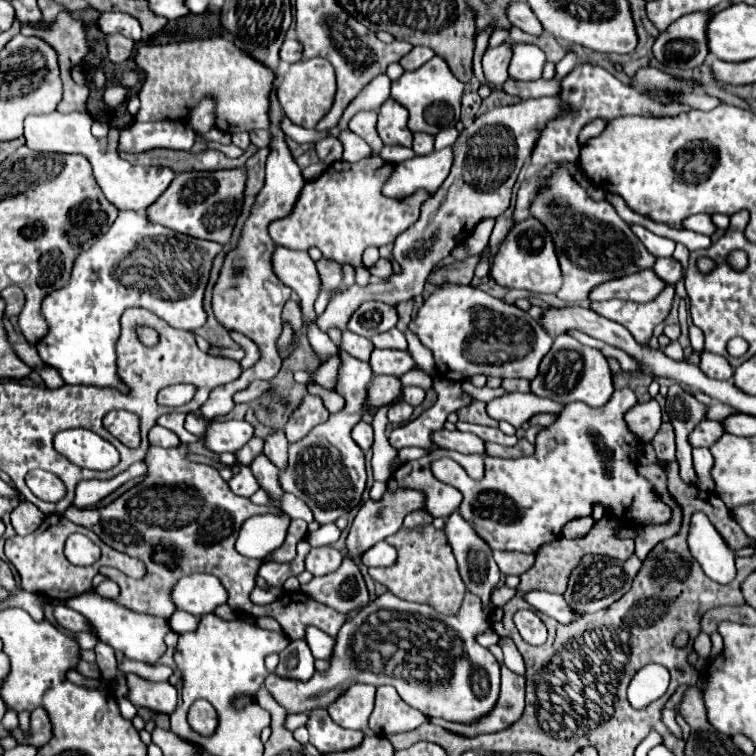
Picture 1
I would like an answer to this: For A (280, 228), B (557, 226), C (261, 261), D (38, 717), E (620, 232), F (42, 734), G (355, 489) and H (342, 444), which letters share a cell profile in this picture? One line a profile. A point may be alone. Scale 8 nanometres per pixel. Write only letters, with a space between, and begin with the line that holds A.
A
B E
C
D F
G H

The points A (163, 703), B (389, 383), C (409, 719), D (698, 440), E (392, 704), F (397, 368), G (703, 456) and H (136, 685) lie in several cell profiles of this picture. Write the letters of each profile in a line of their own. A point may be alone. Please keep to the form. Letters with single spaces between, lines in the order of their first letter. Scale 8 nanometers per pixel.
A H
B
C E
D
F
G

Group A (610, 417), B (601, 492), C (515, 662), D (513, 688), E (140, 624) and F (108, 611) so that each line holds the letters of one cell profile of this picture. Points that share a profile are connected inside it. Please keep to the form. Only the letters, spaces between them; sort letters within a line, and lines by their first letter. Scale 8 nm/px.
A B
C
D
E F

